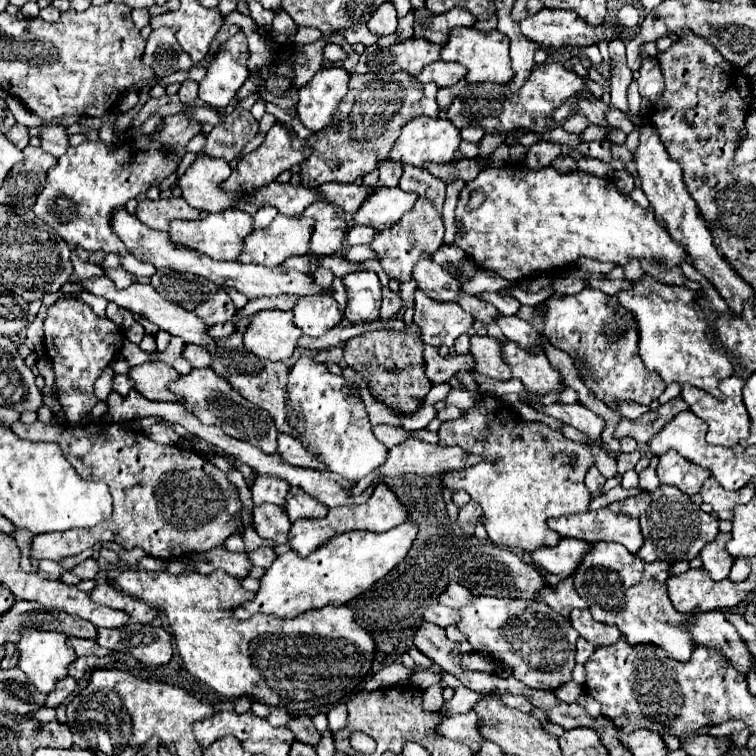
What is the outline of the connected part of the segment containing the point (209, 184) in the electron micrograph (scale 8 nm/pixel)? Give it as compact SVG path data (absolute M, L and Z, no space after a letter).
M200 150L198 158L178 178L176 186L182 190L182 198L190 206L206 212L222 212L226 208L232 208L236 200L246 196L246 194L230 194L218 188L218 184L228 176L230 166L226 160L206 156L206 152Z

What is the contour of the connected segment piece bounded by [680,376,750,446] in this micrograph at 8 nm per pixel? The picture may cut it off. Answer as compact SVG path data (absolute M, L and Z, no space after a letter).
M730 376L730 378L724 378L720 382L720 392L722 392L722 400L710 396L708 392L700 390L700 388L694 388L690 384L684 384L682 386L682 394L680 398L690 406L690 410L702 418L706 424L708 424L708 434L706 434L706 440L710 444L720 444L720 446L734 446L738 444L738 440L742 438L748 438L748 426L750 426L750 420L748 420L748 412L742 404L742 386L744 386L744 380L738 378L738 376Z

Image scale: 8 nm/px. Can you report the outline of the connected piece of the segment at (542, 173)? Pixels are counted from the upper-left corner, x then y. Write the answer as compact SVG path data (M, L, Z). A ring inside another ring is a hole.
M506 162L502 168L486 166L474 180L466 182L460 192L456 222L460 224L456 232L454 244L460 246L470 260L474 260L480 268L490 270L506 280L520 280L530 276L532 272L556 270L560 266L574 264L580 256L594 258L600 262L624 264L628 258L648 258L660 262L664 268L672 268L686 260L686 252L680 244L676 244L666 228L656 222L654 210L640 208L632 198L620 194L610 178L598 178L586 172L570 172L562 174L556 168L528 170L524 164ZM472 190L484 190L486 200L478 210L468 210L468 198Z

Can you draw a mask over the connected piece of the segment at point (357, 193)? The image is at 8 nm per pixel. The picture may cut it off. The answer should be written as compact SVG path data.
M320 184L316 188L316 192L320 196L324 196L324 200L340 206L346 214L354 214L356 208L360 208L360 204L368 198L368 194L372 192L372 188L368 186L356 186L356 184Z

